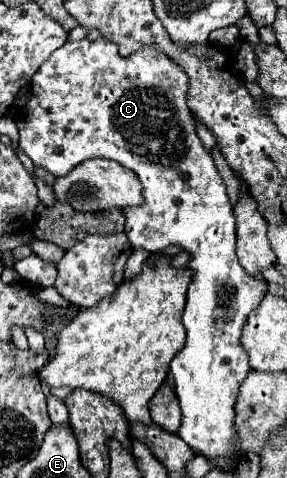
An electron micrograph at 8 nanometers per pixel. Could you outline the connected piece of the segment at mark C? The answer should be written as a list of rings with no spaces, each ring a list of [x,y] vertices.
[[[99,37],[97,41],[87,41],[87,39],[81,39],[81,41],[67,41],[63,47],[59,47],[57,51],[51,53],[49,61],[45,61],[45,65],[41,65],[41,69],[33,75],[33,81],[31,81],[31,99],[25,107],[25,117],[17,123],[19,125],[19,149],[31,157],[31,161],[35,163],[35,167],[43,167],[45,171],[49,171],[51,175],[55,177],[63,177],[65,173],[69,173],[75,165],[87,161],[87,159],[93,159],[93,157],[105,157],[105,159],[115,159],[119,161],[121,165],[125,165],[127,169],[133,169],[139,179],[141,179],[141,185],[143,185],[143,197],[145,197],[145,203],[141,207],[129,207],[129,209],[123,209],[125,217],[127,217],[127,223],[125,223],[125,233],[131,241],[131,245],[135,249],[145,249],[145,251],[159,251],[159,249],[165,249],[167,245],[177,245],[181,247],[183,251],[189,253],[189,263],[187,263],[187,269],[193,273],[191,275],[191,283],[187,287],[187,303],[185,303],[185,313],[183,313],[183,325],[187,329],[187,341],[185,341],[185,347],[175,355],[175,359],[171,361],[171,375],[175,379],[175,393],[179,397],[179,403],[181,403],[181,411],[183,411],[183,421],[181,421],[181,427],[177,431],[177,435],[181,435],[181,439],[187,441],[187,445],[191,449],[197,449],[201,451],[201,455],[205,457],[233,457],[233,449],[231,449],[231,443],[235,439],[235,429],[233,429],[233,417],[235,417],[235,397],[237,397],[237,385],[241,385],[241,381],[247,377],[247,373],[251,371],[249,369],[249,359],[245,357],[245,351],[241,349],[241,325],[245,323],[245,315],[249,315],[249,309],[255,309],[261,301],[261,297],[267,293],[265,289],[265,283],[259,283],[259,281],[253,281],[245,271],[243,267],[239,265],[239,259],[236,255],[236,222],[233,217],[233,207],[229,203],[229,197],[225,193],[225,183],[221,179],[221,175],[217,173],[215,165],[213,165],[213,157],[203,149],[197,133],[195,133],[195,121],[193,121],[193,115],[189,113],[187,109],[187,101],[185,101],[185,93],[187,93],[187,75],[177,69],[177,65],[173,65],[173,61],[169,61],[169,57],[165,57],[161,51],[157,49],[145,49],[145,51],[137,51],[129,57],[121,57],[117,53],[117,45]]]

